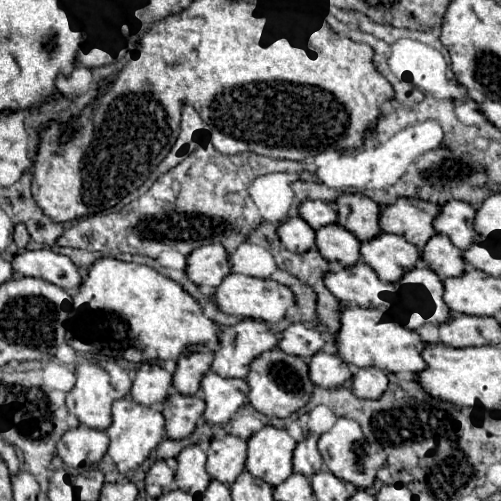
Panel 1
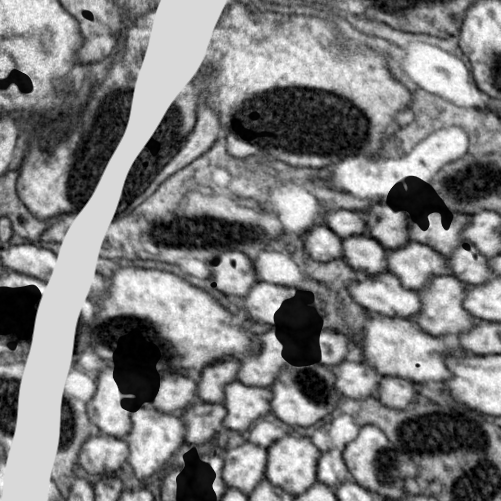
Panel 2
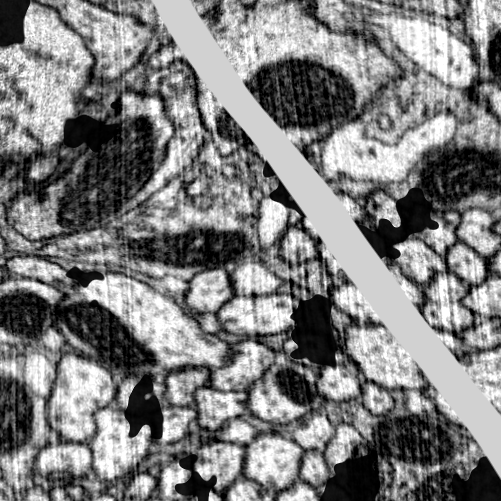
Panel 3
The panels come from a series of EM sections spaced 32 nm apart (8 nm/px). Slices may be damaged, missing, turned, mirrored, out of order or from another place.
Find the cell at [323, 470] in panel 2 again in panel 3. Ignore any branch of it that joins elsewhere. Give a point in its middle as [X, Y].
[316, 472]

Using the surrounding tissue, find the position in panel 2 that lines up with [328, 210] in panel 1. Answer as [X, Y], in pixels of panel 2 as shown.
[353, 219]

